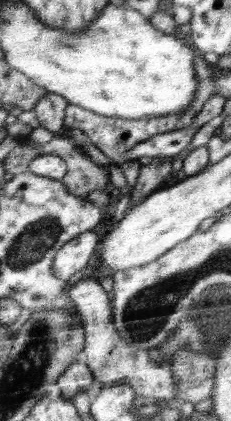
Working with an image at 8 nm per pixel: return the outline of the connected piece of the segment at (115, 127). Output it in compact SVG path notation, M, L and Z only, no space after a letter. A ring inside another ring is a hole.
M69 103L64 114L62 134L69 135L70 130L77 128L77 130L87 134L89 142L95 145L103 154L112 158L114 162L123 163L129 161L125 157L125 153L129 149L147 141L155 134L169 132L173 130L173 127L177 127L177 119L183 117L185 111L187 111L187 108L181 110L181 112L175 112L175 114L165 114L165 116L149 116L149 118L145 119L125 120L125 118L117 118L117 116L103 116L96 112L85 110L85 108L77 106L77 104Z

